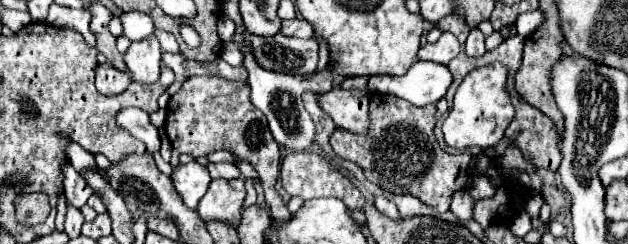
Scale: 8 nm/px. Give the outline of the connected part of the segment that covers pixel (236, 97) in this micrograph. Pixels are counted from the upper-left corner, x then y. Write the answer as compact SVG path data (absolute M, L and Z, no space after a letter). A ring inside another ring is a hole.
M188 77L182 83L180 91L170 97L170 103L166 107L166 135L172 143L170 165L174 169L180 165L178 157L182 153L200 157L210 155L218 149L226 149L258 171L272 219L288 221L288 217L292 217L282 197L274 189L280 169L280 147L266 125L266 117L252 105L246 83L238 85L220 77Z

